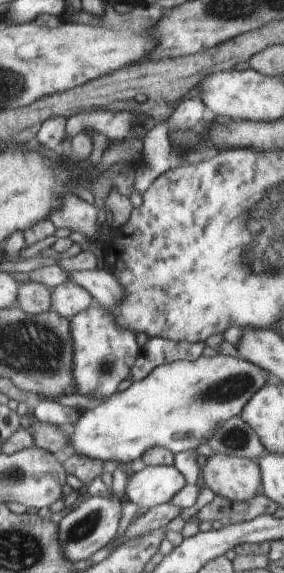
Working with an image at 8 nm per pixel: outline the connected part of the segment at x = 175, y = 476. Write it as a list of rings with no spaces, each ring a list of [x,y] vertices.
[[[173,465],[144,466],[137,472],[129,471],[125,488],[127,500],[139,508],[130,522],[139,518],[140,511],[168,503],[185,483],[185,478]]]

